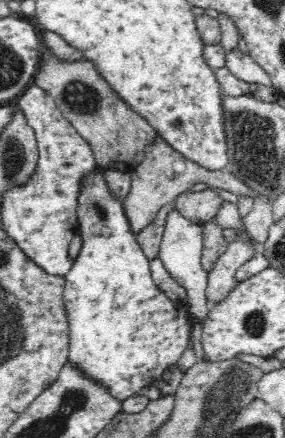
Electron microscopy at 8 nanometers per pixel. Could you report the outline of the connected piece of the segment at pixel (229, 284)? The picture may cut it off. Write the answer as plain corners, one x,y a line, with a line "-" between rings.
240,230
234,240
227,245
226,251
217,257
213,272
208,274
206,298
210,306
226,297
235,284
233,276
238,267
242,267
256,255
257,251
252,241
248,230

